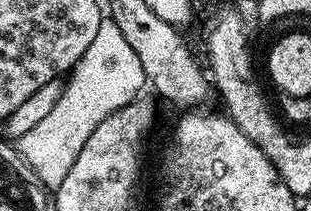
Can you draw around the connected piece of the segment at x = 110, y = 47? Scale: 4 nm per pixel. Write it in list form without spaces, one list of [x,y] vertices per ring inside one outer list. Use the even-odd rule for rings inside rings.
[[[108,16],[103,17],[100,32],[96,32],[92,44],[88,44],[88,52],[84,52],[84,56],[80,56],[80,60],[65,79],[62,95],[60,100],[56,100],[52,112],[48,112],[48,116],[44,116],[44,120],[40,120],[40,124],[34,125],[28,132],[24,132],[24,136],[20,136],[16,140],[18,153],[32,168],[32,172],[36,172],[36,176],[40,176],[40,180],[47,190],[57,191],[58,186],[64,184],[64,176],[68,176],[72,164],[76,164],[76,156],[80,156],[80,148],[84,148],[84,144],[88,144],[88,136],[92,136],[92,132],[96,132],[100,120],[104,120],[112,112],[124,108],[129,102],[133,102],[143,93],[146,85],[144,68],[140,68],[140,60],[136,57],[136,52],[132,52],[128,40],[124,40],[124,32],[120,32],[120,28],[116,28],[116,24]]]

